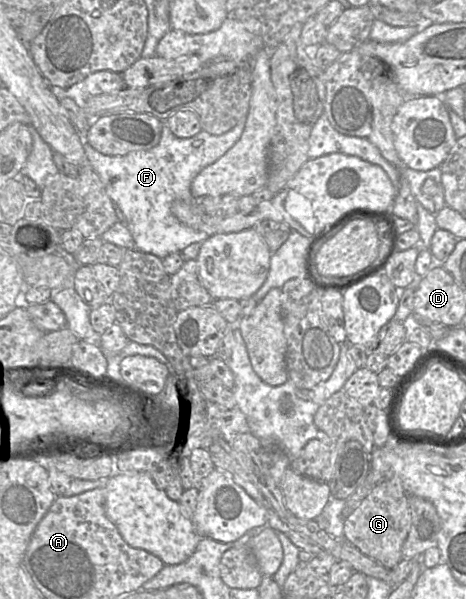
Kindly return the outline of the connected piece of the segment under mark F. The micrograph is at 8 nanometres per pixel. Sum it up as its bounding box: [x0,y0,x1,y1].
[83,120,245,259]

